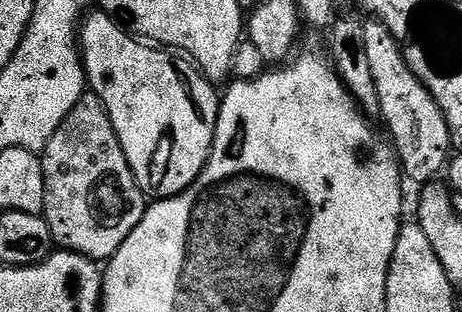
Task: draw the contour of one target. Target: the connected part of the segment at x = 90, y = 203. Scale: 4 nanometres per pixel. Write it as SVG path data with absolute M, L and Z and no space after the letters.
M88 92L62 120L40 158L44 173L43 218L60 250L83 254L97 264L107 263L122 248L126 236L138 228L146 209L146 195L122 152L110 116L95 94Z

